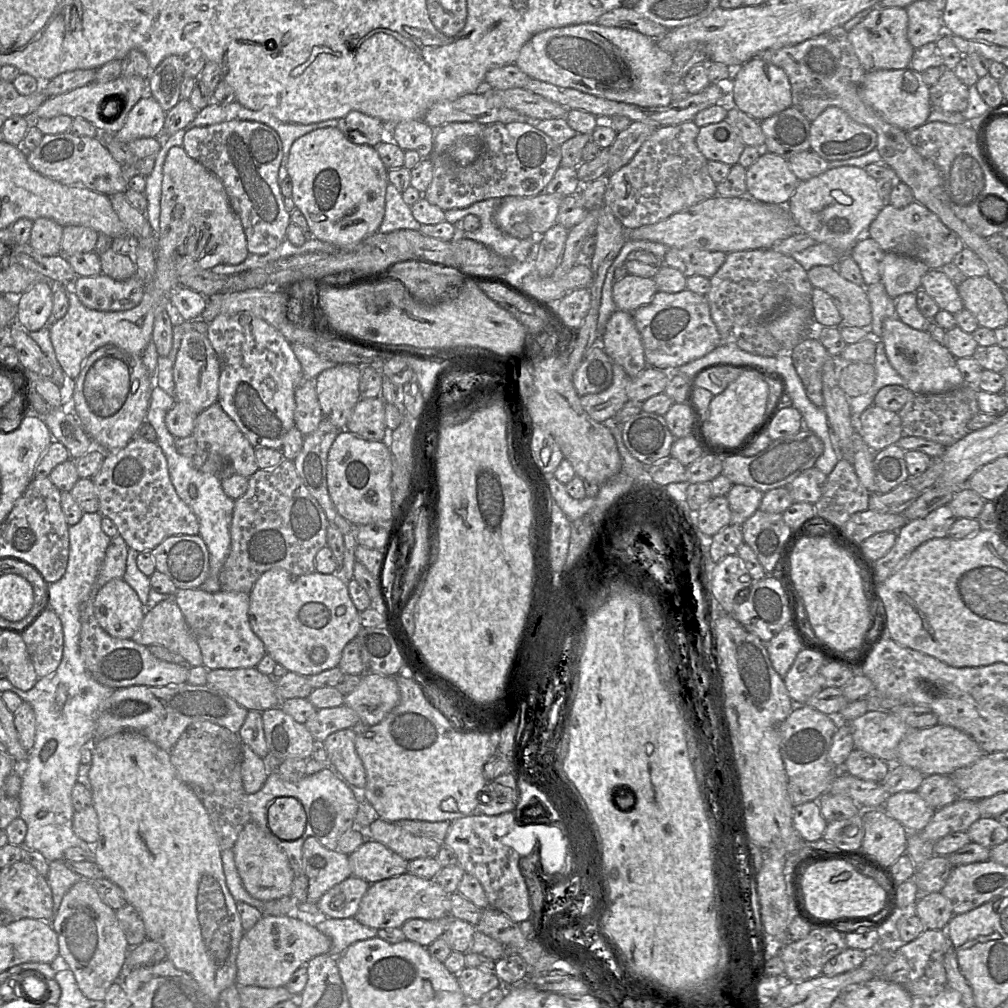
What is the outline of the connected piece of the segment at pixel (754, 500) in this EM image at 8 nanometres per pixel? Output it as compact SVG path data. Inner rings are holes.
M733 484L726 497L731 511L731 524L742 525L758 509L764 493L754 487Z

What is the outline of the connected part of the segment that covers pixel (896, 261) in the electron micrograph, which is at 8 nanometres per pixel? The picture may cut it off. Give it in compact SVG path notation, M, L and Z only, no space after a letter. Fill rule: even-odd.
M886 252L879 264L880 282L887 294L897 299L921 289L922 278L930 269L923 262L901 254Z

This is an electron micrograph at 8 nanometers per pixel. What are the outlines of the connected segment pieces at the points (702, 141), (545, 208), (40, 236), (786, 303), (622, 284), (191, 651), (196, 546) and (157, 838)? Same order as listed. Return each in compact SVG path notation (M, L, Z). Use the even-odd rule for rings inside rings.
M724 120L701 127L696 144L708 161L720 161L730 166L738 164L746 146L734 127Z
M505 196L494 213L494 222L504 233L518 238L542 236L556 223L560 204L565 196Z
M37 218L33 221L30 246L42 256L61 253L63 227L52 219Z
M770 248L727 253L726 261L710 278L710 284L711 287L706 297L710 308L711 318L720 334L722 343L733 343L746 352L765 357L775 357L781 354L790 354L790 352L784 351L784 348L779 344L779 342L768 332L768 325L790 308L811 308L813 286L808 279L807 271L792 256L781 254Z
M627 274L614 281L612 297L617 309L633 313L639 307L648 304L657 291L653 278Z
M169 596L153 608L146 609L141 626L131 639L147 647L161 645L182 656L190 667L203 665L198 642L174 596Z
M199 534L169 536L151 555L156 570L168 576L177 589L197 589L209 575L209 552Z
M124 731L104 739L95 740L90 745L92 745L92 761L88 775L93 798L92 805L99 818L99 838L93 846L93 860L101 868L104 875L103 878L107 878L120 887L127 904L132 905L136 909L143 921L146 939L160 943L166 951L166 958L177 969L189 974L198 984L204 995L210 1000L217 1002L220 993L224 989L236 984L236 957L244 930L239 913L237 912L236 901L226 886L221 859L222 851L217 835L200 795L193 787L184 783L179 778L171 763L170 752L159 748L139 733Z

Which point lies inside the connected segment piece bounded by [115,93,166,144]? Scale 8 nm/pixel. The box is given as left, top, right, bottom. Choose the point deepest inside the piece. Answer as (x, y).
(146, 119)

